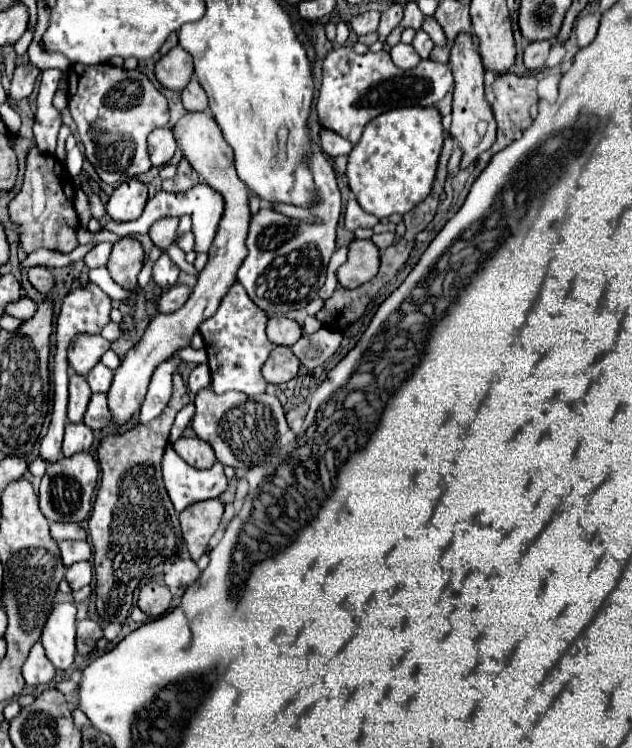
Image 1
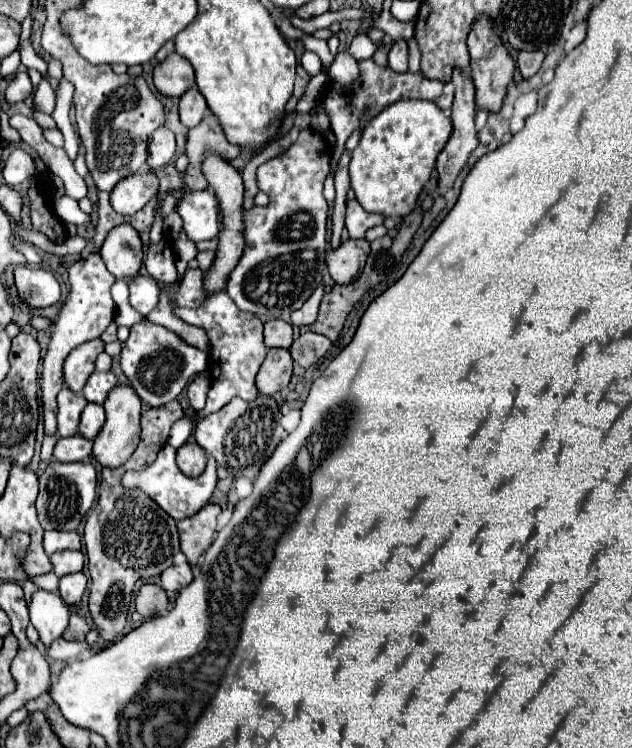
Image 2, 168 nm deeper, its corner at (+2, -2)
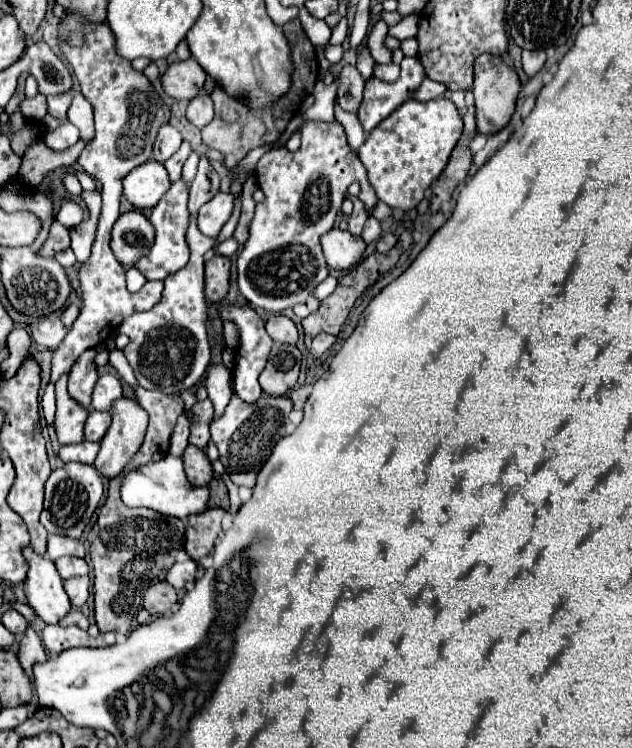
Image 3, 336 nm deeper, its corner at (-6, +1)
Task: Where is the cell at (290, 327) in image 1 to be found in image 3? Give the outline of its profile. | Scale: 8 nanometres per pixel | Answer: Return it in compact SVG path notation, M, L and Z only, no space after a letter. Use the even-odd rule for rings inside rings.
M270 315L270 319L266 321L266 331L272 337L272 341L276 341L276 343L296 345L296 341L298 341L298 329L296 329L294 321L286 315Z

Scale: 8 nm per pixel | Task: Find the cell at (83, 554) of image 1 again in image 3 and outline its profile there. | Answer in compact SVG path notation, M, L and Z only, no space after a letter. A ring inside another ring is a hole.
M60 557L56 561L56 569L62 579L70 579L76 575L88 575L88 565L84 559L78 557Z

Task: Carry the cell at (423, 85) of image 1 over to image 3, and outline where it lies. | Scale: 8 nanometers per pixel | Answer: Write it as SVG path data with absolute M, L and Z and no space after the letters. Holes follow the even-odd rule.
M426 77L426 79L420 83L420 87L414 91L414 99L418 99L418 101L430 101L430 99L442 97L444 91L446 91L444 85L440 85L440 83L436 83L436 81L432 81L432 79Z

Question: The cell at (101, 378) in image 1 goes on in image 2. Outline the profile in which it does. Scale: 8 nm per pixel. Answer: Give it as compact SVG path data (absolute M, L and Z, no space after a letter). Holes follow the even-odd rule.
M94 372L94 374L88 378L88 382L86 382L86 386L84 386L82 392L84 392L84 398L86 398L88 402L104 404L108 392L110 392L116 384L118 384L118 380L116 380L116 376L114 376L112 372Z

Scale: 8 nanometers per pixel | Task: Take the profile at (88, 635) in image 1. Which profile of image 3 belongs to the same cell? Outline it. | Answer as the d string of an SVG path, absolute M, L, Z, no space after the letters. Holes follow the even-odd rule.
M70 611L62 621L60 621L60 625L62 627L70 627L70 625L76 625L76 627L80 627L80 629L84 629L84 631L88 631L88 627L90 627L90 623L88 623L88 619L80 613L80 611Z

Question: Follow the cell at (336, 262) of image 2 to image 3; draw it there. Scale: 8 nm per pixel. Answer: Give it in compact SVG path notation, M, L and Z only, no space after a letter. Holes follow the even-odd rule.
M332 229L322 237L322 249L330 269L348 271L362 261L366 243L362 237L354 237L348 231Z

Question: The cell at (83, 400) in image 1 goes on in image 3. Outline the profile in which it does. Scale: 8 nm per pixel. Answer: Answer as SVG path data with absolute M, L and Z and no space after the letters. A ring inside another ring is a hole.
M68 374L56 381L56 433L60 445L80 443L84 439L84 421L88 417L88 409L74 401L66 389Z

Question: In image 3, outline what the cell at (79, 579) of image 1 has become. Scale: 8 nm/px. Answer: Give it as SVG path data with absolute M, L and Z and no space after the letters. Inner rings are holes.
M88 575L66 579L66 581L64 581L64 589L66 589L66 593L68 593L72 605L80 607L80 605L84 605L86 599L88 599L88 593L90 593L90 591L88 591L88 589L90 589L90 579L88 579Z

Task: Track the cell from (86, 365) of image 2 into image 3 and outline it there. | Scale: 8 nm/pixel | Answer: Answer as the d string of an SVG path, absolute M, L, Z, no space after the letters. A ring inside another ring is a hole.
M96 349L84 351L68 373L68 393L76 401L80 401L80 405L84 405L84 407L90 407L90 395L92 395L94 383L98 381L94 357L96 357Z

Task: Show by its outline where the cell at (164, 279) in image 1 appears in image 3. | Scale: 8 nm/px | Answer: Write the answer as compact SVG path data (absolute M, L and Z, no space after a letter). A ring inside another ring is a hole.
M180 179L180 181L172 183L172 187L168 189L168 193L152 209L150 223L156 229L156 241L154 241L150 253L146 257L142 257L134 265L136 269L140 269L146 275L146 279L160 279L160 281L164 281L168 275L180 271L188 263L190 251L188 251L188 245L186 245L186 237L184 237L186 235L186 227L188 227L188 209L186 209L186 203L188 203L188 189L186 189L186 185Z

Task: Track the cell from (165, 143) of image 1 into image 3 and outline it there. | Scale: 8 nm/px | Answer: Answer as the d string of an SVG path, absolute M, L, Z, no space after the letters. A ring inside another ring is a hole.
M164 125L158 131L156 143L154 143L154 161L166 161L168 157L172 157L182 145L182 135L176 127L172 125Z

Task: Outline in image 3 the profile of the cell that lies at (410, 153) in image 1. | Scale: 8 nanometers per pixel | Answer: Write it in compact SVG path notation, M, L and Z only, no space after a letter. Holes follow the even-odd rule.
M444 97L426 103L410 99L394 109L358 149L358 157L366 167L368 181L376 191L376 197L404 213L418 207L426 189L446 167L448 157L462 135L462 127L462 115L456 105Z

